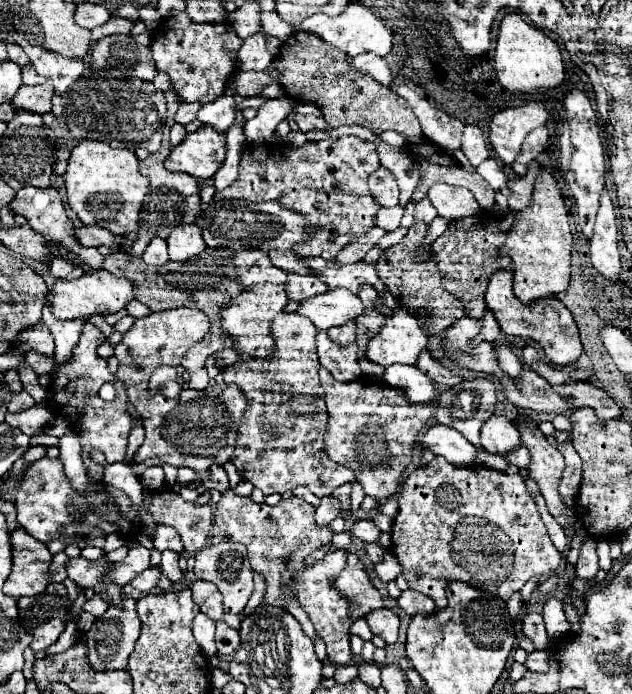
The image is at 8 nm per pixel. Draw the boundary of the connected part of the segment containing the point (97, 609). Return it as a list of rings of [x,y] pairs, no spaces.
[[[94,595],[92,599],[85,602],[83,611],[89,612],[93,616],[100,617],[109,608],[109,605],[101,599],[100,595]]]

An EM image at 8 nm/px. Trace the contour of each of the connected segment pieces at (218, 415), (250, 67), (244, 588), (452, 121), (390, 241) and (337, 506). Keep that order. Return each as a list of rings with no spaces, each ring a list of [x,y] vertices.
[[[169,309],[137,319],[115,347],[119,369],[115,377],[125,385],[129,403],[135,405],[143,419],[145,443],[135,453],[135,463],[159,459],[173,467],[191,467],[201,473],[211,465],[225,465],[235,449],[237,429],[247,409],[247,397],[237,385],[211,383],[205,389],[183,389],[177,399],[167,399],[161,391],[149,389],[149,377],[161,365],[179,367],[185,353],[209,337],[211,319],[197,309]]]
[[[262,32],[245,39],[237,65],[241,71],[265,71],[265,67],[273,61],[266,45],[266,36]]]
[[[227,541],[227,543],[217,543],[211,547],[205,547],[195,553],[195,575],[197,579],[211,581],[217,585],[217,589],[223,595],[223,607],[225,613],[241,613],[243,607],[247,605],[251,593],[253,593],[253,569],[249,567],[249,557],[245,551],[243,543]]]
[[[399,87],[397,93],[407,99],[413,113],[419,117],[423,133],[435,141],[445,151],[457,151],[461,147],[461,133],[463,123],[451,115],[447,115],[443,109],[437,109],[433,103],[429,103],[425,97],[417,95],[415,91],[407,87]]]
[[[399,227],[397,231],[391,231],[391,233],[387,233],[377,245],[379,247],[383,247],[383,249],[389,249],[391,245],[395,245],[395,243],[399,243],[403,237],[405,237],[407,233],[407,229],[404,227]]]
[[[323,497],[321,505],[315,509],[315,521],[319,525],[329,525],[341,515],[341,503],[335,497]]]

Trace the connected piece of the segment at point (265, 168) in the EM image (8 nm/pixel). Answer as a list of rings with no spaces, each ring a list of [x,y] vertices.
[[[349,135],[349,137],[339,137],[339,139],[323,139],[323,141],[315,141],[315,143],[305,143],[303,147],[291,147],[287,143],[275,143],[275,145],[269,145],[269,143],[261,143],[261,145],[247,145],[245,151],[243,151],[243,157],[241,157],[241,163],[239,163],[239,177],[223,191],[217,191],[215,193],[215,201],[229,201],[229,199],[245,199],[245,201],[279,201],[281,205],[285,207],[291,207],[299,213],[305,213],[307,215],[307,225],[315,227],[315,235],[311,241],[307,243],[301,243],[301,245],[295,245],[293,251],[297,251],[299,255],[303,257],[309,257],[309,255],[317,255],[317,257],[323,257],[323,259],[333,259],[345,245],[349,245],[351,241],[355,241],[357,237],[365,235],[371,227],[375,227],[375,217],[377,217],[377,211],[381,209],[381,205],[369,195],[369,187],[367,187],[367,177],[371,171],[375,171],[379,167],[379,157],[377,157],[377,151],[375,151],[375,145],[365,141],[365,139],[359,139],[355,135]]]

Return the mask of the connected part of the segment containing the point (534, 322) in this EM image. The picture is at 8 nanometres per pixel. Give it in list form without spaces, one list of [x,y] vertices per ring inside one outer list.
[[[497,271],[491,277],[489,287],[485,291],[487,309],[491,309],[493,315],[497,317],[501,331],[507,335],[517,335],[517,337],[527,335],[527,337],[535,339],[545,349],[551,363],[557,363],[557,365],[575,363],[579,359],[583,347],[581,347],[581,339],[579,339],[579,329],[575,325],[571,311],[559,299],[539,299],[535,303],[525,305],[513,295],[511,281],[513,281],[511,271]]]

